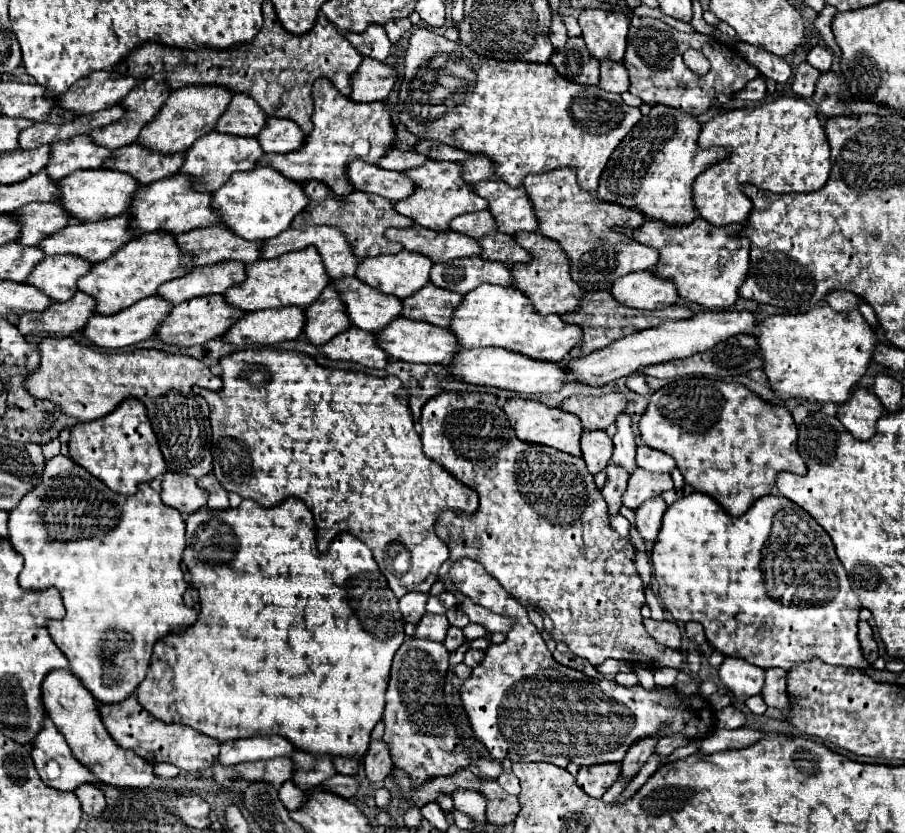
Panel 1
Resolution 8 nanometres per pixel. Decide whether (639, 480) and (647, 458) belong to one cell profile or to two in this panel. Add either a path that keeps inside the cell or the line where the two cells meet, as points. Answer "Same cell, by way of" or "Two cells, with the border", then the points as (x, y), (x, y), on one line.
Two cells, with the border (637, 468), (646, 469), (646, 471), (671, 473)

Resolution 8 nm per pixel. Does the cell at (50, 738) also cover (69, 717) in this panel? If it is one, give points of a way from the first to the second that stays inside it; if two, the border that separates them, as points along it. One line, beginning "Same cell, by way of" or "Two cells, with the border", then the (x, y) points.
Two cells, with the border (45, 714), (48, 714), (48, 717), (54, 722), (56, 729), (63, 735), (72, 755), (88, 771), (91, 771), (101, 781), (102, 785)

